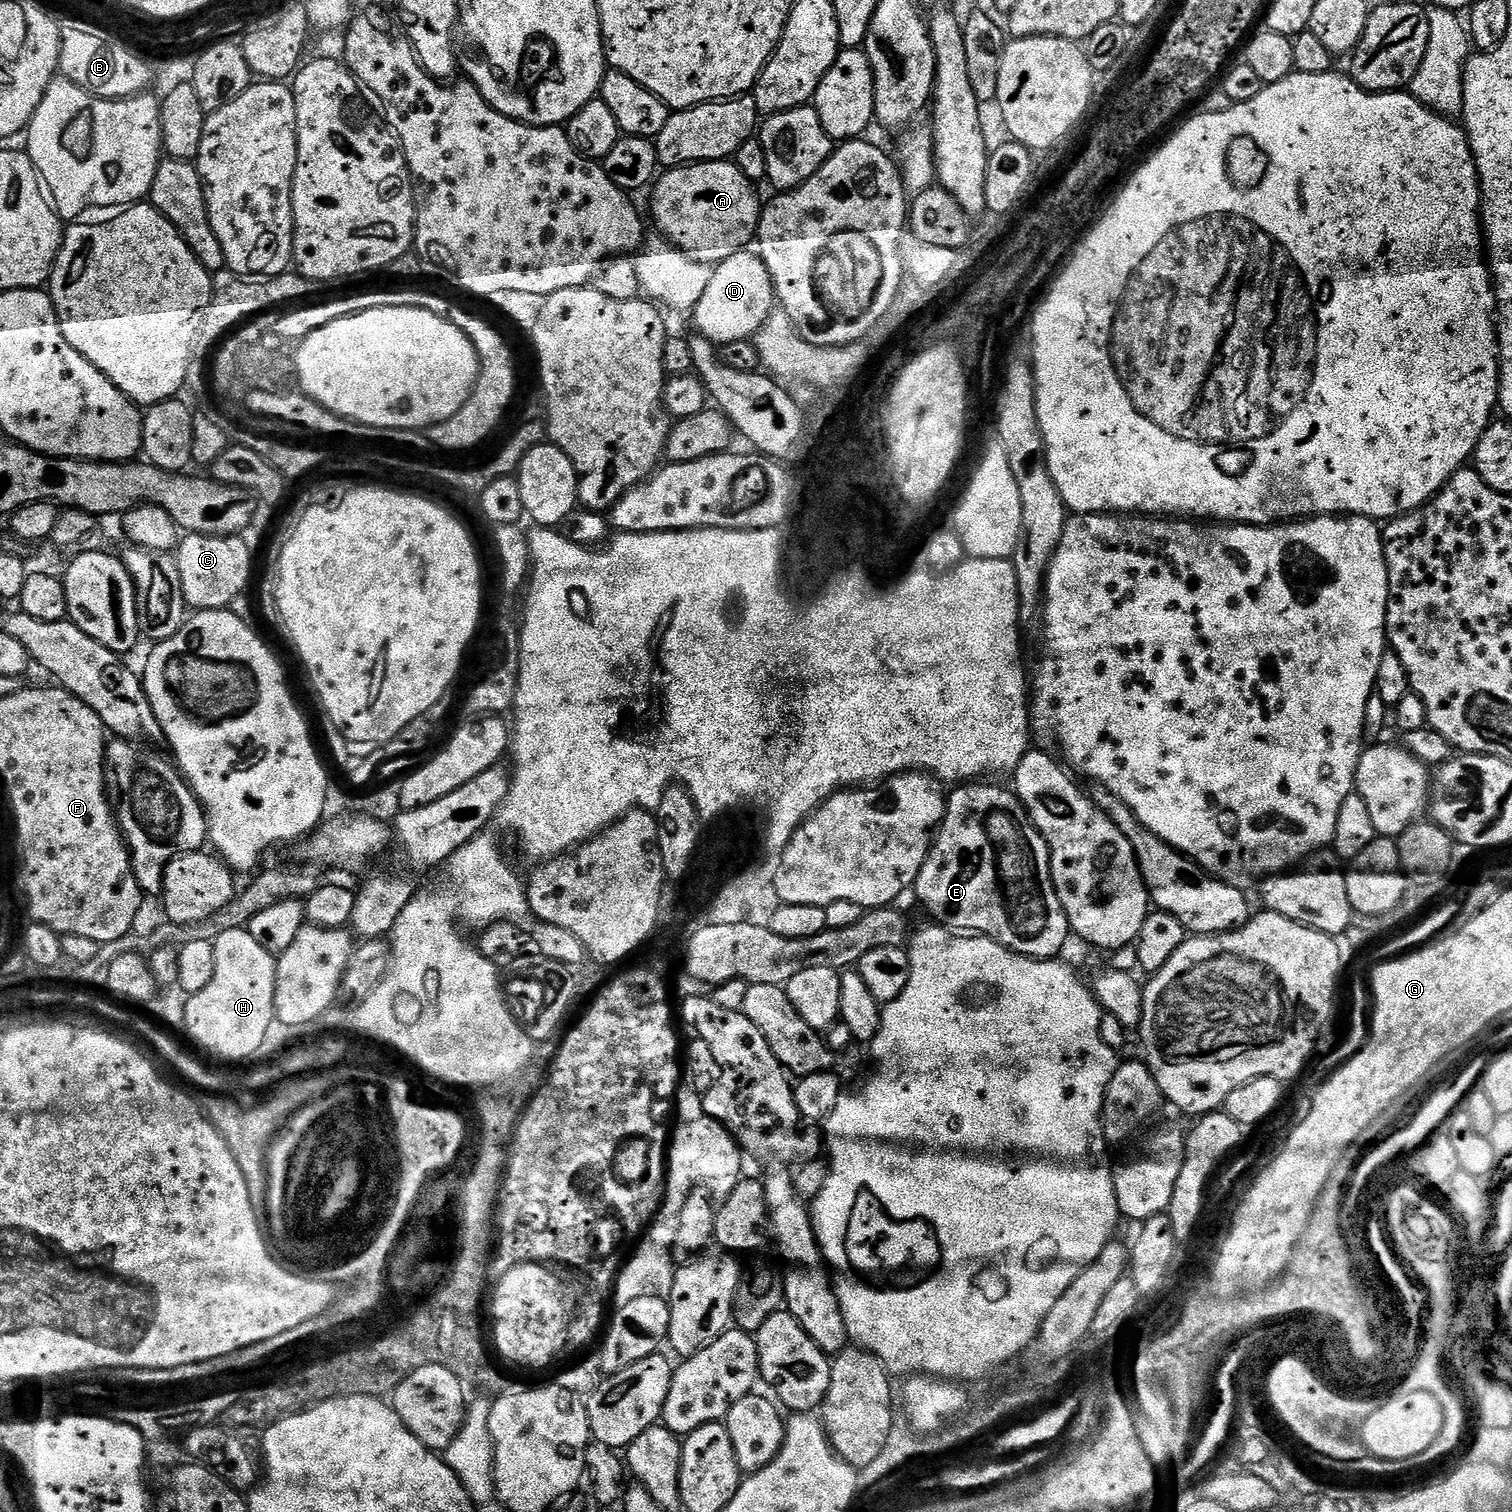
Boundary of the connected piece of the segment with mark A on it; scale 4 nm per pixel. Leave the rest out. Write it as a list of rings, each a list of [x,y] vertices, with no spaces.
[[[731,159],[669,168],[655,181],[651,189],[652,220],[656,223],[657,230],[668,239],[665,241],[671,247],[680,249],[691,260],[700,264],[715,266],[726,258],[745,251],[755,241],[756,228],[760,225],[762,200],[756,197],[752,188],[755,188],[753,181],[748,180],[746,174],[742,174],[742,170],[738,170],[738,166]]]

